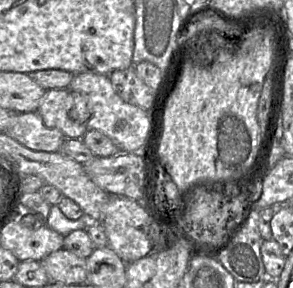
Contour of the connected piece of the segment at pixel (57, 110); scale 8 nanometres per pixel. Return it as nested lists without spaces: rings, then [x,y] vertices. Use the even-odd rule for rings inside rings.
[[[52,89],[46,91],[38,109],[45,125],[59,129],[65,138],[82,139],[88,128],[69,116],[72,106],[72,91],[70,89]]]

